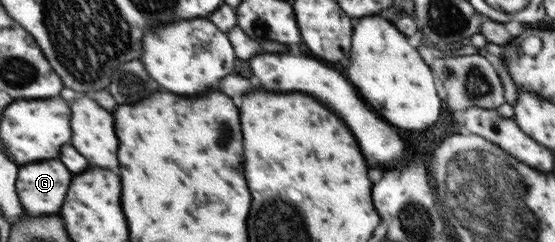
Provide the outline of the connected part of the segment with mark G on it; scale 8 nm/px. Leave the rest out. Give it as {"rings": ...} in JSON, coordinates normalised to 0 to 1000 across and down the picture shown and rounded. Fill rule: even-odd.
{"rings":[[[103,661],[38,682],[32,727],[29,773],[40,868],[59,893],[103,876],[128,752],[128,719]]]}

